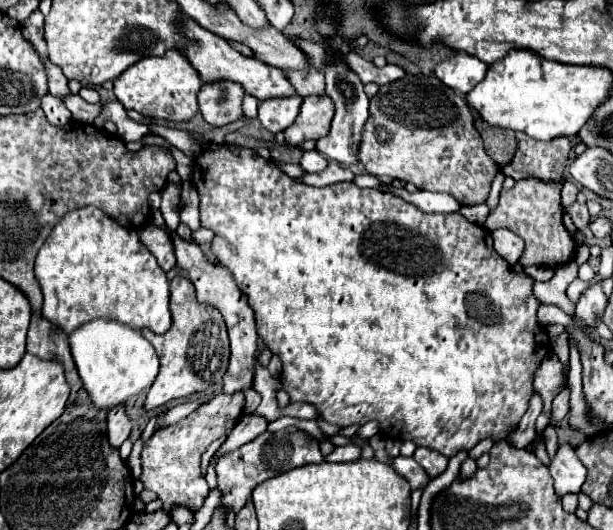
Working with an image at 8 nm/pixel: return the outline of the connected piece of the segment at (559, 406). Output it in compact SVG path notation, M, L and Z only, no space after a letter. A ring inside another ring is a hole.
M566 386L553 400L550 424L555 426L569 411L570 389Z

